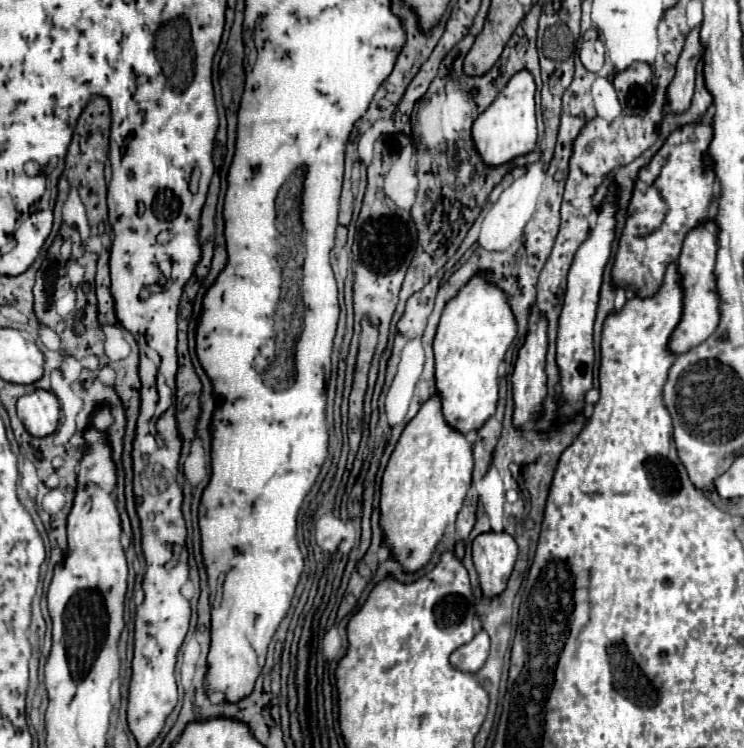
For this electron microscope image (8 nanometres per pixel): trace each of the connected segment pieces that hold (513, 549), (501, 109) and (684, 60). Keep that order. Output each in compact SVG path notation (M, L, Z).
M483 533L473 541L473 563L479 573L483 595L493 599L507 587L517 561L517 543L507 533Z
M523 69L515 73L505 85L505 89L497 93L491 107L487 107L475 121L473 139L479 155L483 155L483 161L491 163L491 167L533 151L537 141L537 117L535 117L535 79L531 71Z
M697 25L683 47L683 53L677 61L677 73L667 89L667 103L665 113L681 113L691 105L693 89L695 89L695 69L701 57L705 55L705 47L701 45L701 25Z

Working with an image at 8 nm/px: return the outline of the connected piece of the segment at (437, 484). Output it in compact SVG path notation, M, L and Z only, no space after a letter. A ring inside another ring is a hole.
M435 393L403 429L381 483L381 529L405 571L429 563L445 527L455 523L471 485L473 463L473 445L445 421L441 397Z

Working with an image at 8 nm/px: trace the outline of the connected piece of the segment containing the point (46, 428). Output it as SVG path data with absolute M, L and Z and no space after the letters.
M35 389L17 401L17 417L33 437L51 435L59 425L59 411L59 399L45 389Z

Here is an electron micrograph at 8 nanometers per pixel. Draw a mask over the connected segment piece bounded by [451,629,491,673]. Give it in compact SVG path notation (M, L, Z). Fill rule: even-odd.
M481 629L471 643L459 647L459 651L455 651L455 655L451 655L451 665L459 667L463 671L477 673L489 657L489 647L491 647L491 639L489 639L487 631Z

